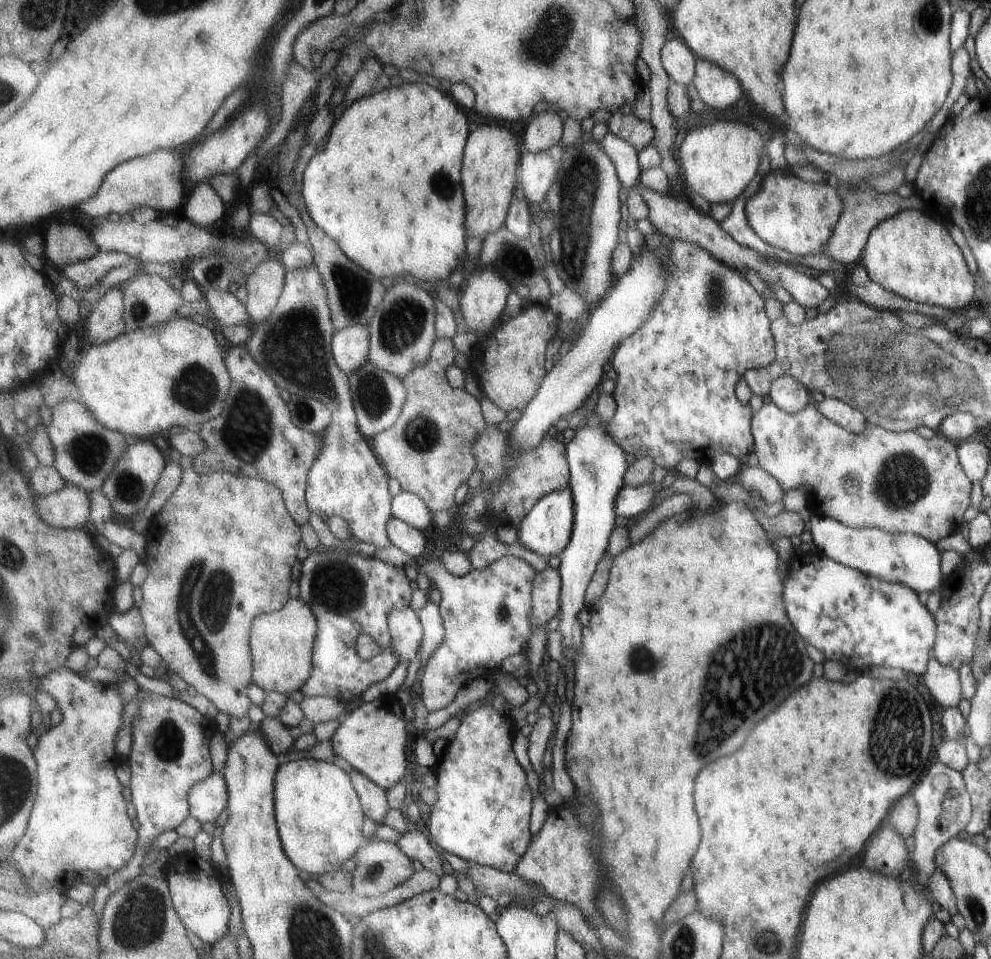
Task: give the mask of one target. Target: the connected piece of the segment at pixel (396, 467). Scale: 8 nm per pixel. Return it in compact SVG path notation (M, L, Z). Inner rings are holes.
M437 339L429 360L407 377L402 379L406 384L408 399L399 420L392 429L379 433L372 439L378 457L385 463L391 477L400 484L401 490L415 493L427 503L433 514L441 510L451 510L455 504L457 488L471 478L478 466L478 458L474 453L474 443L486 428L483 410L479 400L465 389L457 389L448 382L448 369L455 362L455 346L451 339Z

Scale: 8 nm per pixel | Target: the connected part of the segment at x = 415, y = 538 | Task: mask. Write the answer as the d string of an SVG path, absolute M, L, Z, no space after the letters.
M395 516L390 518L386 531L392 540L392 544L401 551L413 556L413 558L421 558L421 554L427 548L427 540L425 540L421 529L411 526L411 524L400 518Z

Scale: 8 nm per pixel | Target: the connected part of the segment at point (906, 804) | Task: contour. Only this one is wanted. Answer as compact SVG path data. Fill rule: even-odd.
M910 793L899 797L890 807L884 823L903 840L913 834L916 825L916 804Z

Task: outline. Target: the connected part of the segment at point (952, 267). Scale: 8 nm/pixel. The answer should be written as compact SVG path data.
M903 209L879 221L870 231L858 260L868 280L908 301L940 306L948 311L966 310L974 304L974 278L967 271L959 248L953 244L941 219L925 215L922 209Z

